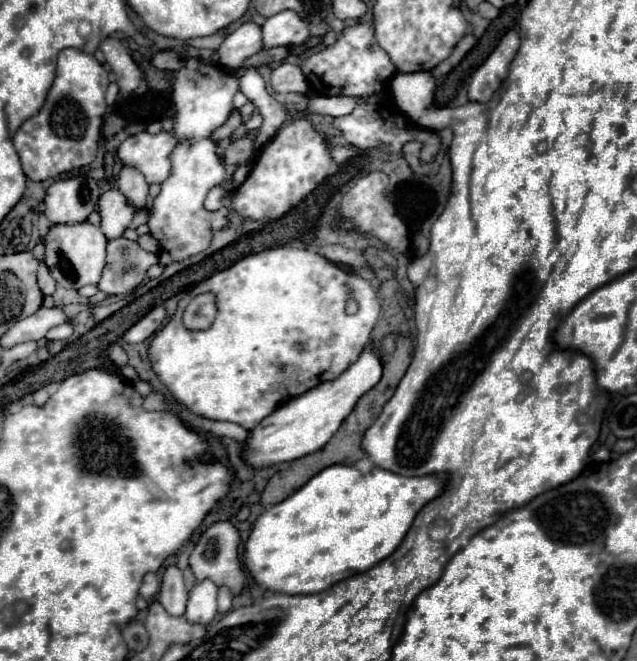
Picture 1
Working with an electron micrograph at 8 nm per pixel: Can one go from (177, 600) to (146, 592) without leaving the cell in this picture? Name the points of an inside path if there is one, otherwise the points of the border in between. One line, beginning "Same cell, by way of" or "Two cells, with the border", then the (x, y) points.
Two cells, with the border (157, 600), (157, 597), (160, 592), (160, 585), (162, 585), (161, 574)

